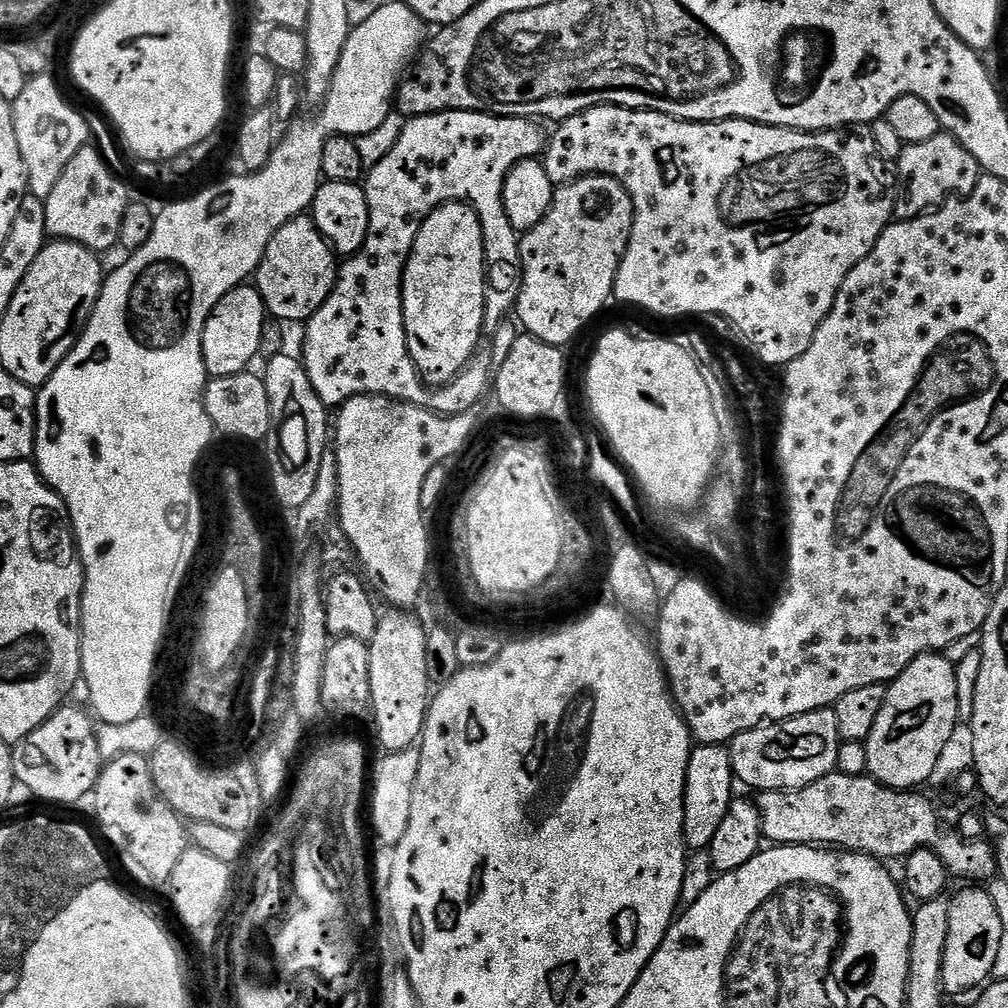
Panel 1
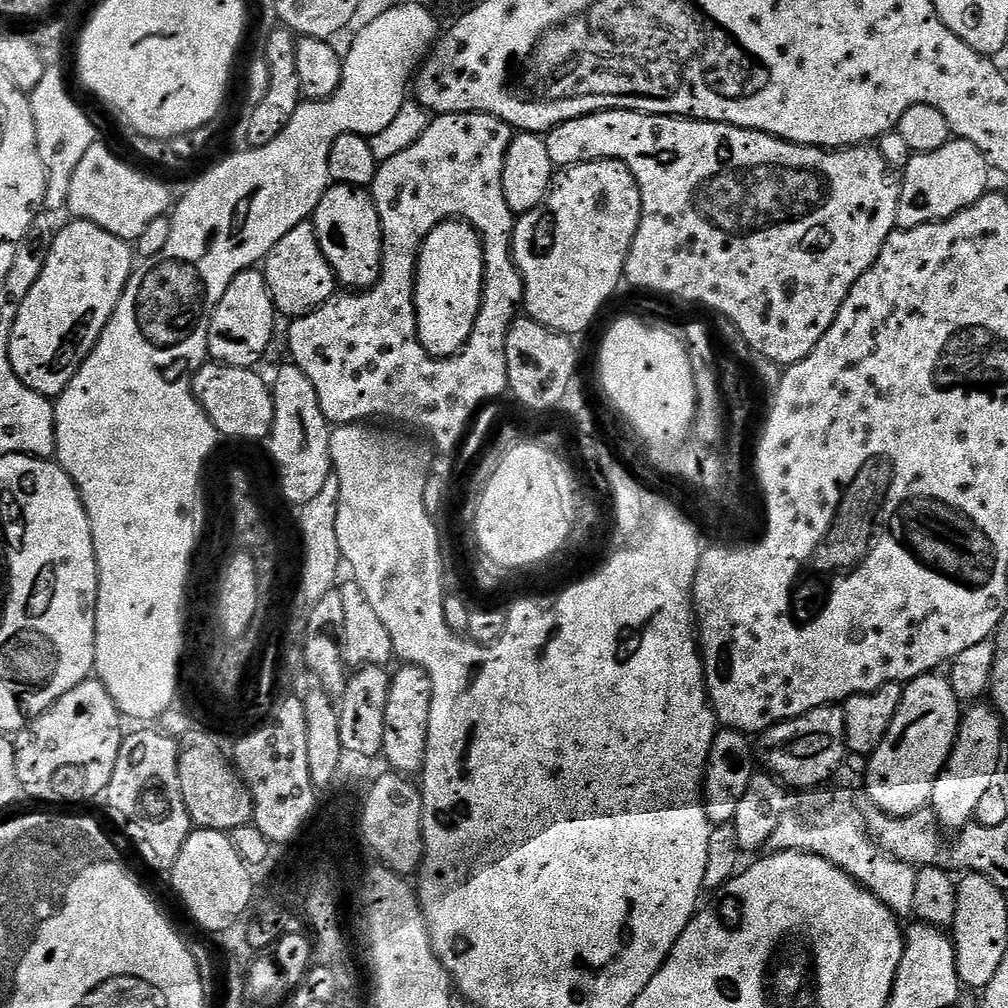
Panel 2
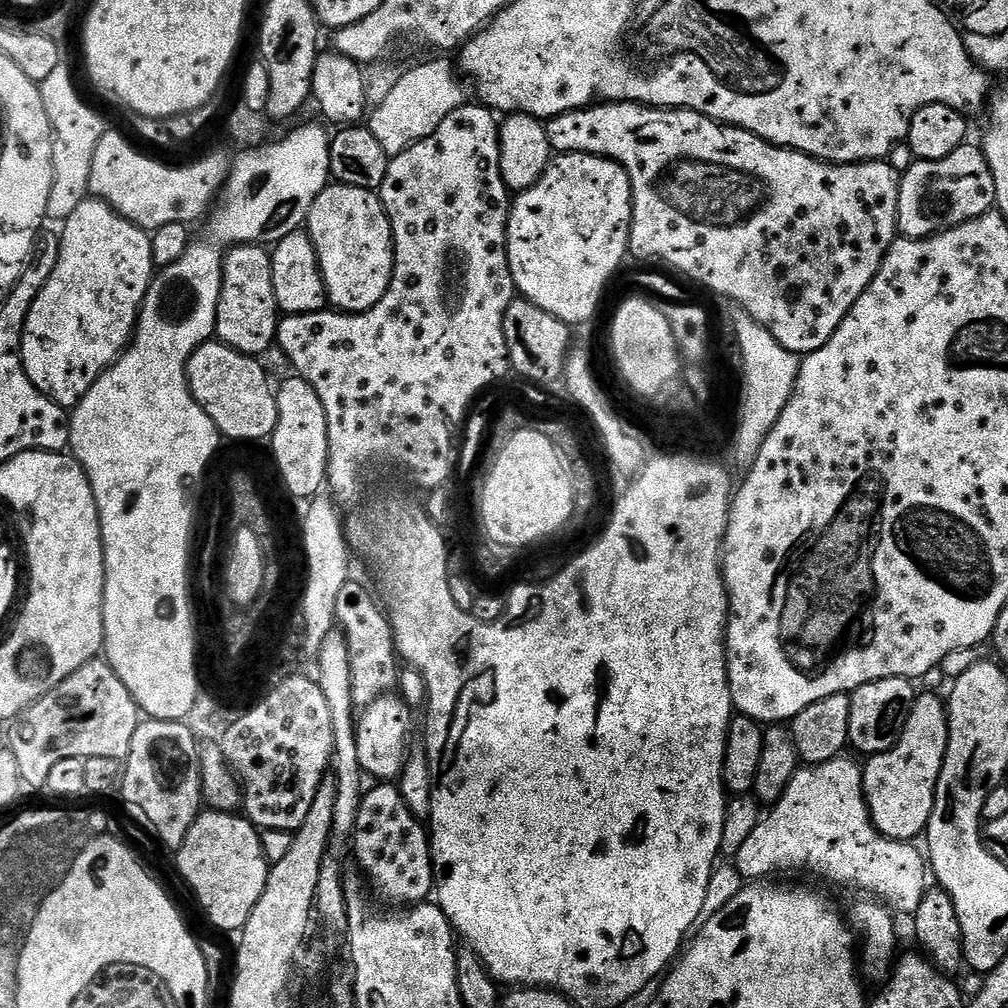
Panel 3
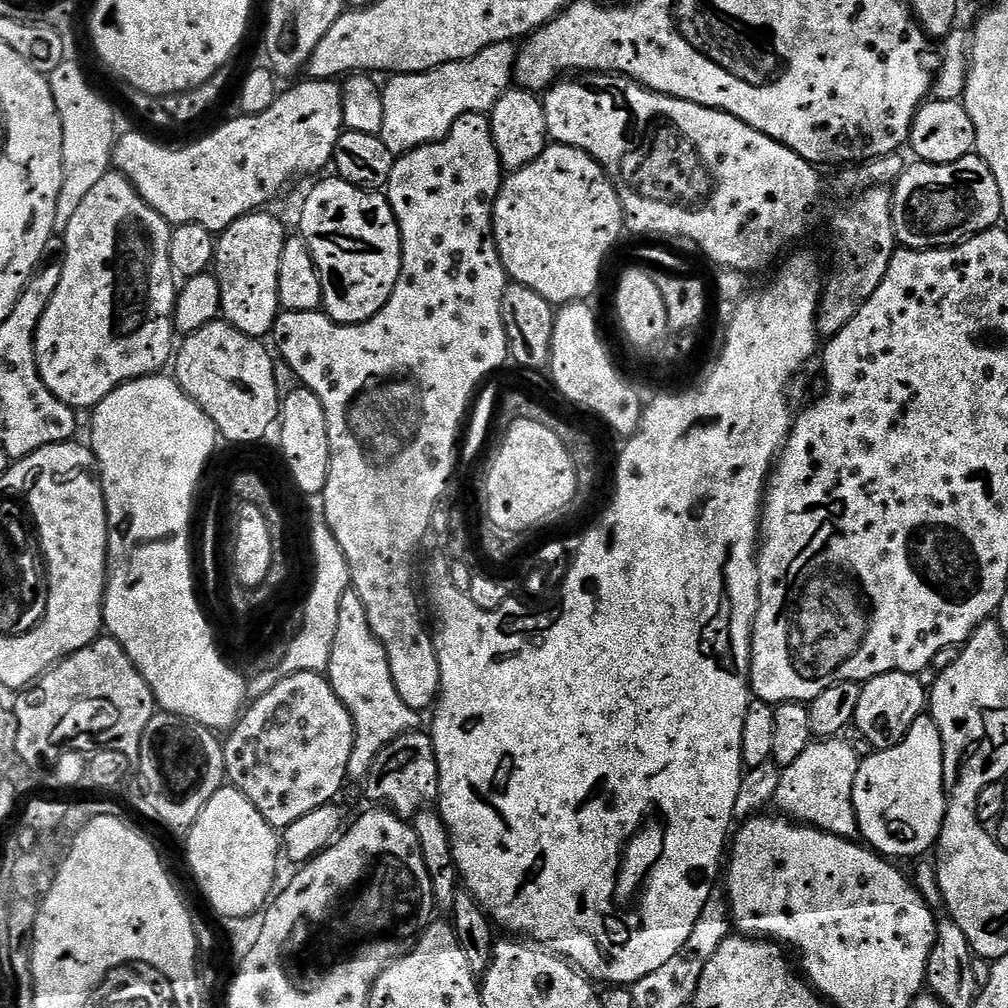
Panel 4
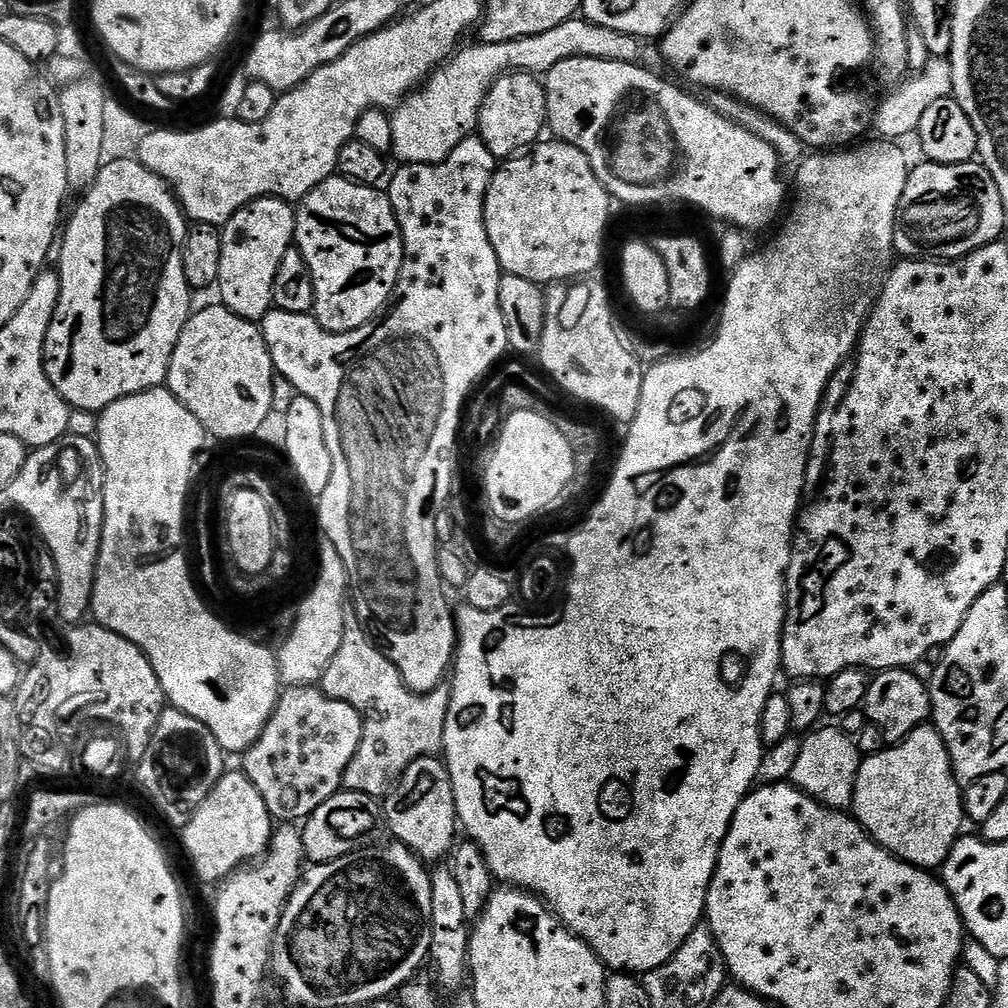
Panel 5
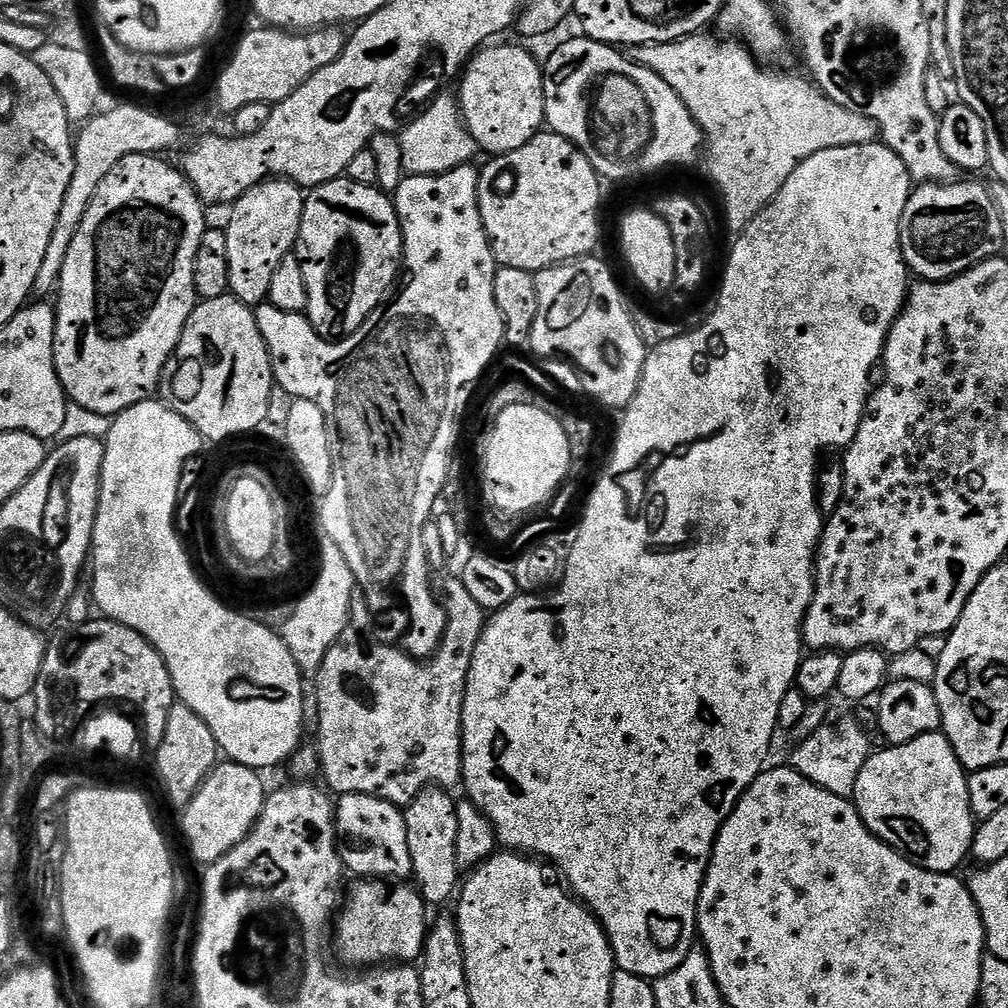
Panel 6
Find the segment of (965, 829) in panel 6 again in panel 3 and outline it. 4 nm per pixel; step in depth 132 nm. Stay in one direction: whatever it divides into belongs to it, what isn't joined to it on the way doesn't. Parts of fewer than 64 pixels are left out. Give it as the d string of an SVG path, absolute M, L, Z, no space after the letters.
M917 695L914 706L910 710L910 718L906 718L906 726L900 735L900 741L889 750L879 752L863 765L864 797L872 815L874 826L883 836L891 840L905 842L915 841L915 836L923 837L928 830L930 814L936 801L936 783L942 770L944 755L948 749L948 710L943 699L936 696Z

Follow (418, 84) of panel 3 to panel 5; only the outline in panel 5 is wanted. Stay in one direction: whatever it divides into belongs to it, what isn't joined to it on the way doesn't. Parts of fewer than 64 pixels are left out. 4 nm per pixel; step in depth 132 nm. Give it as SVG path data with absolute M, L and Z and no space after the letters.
M573 18L562 22L562 26L554 26L554 30L546 30L546 34L493 44L473 42L469 48L461 47L448 63L440 65L396 105L391 113L394 130L391 155L397 156L401 165L442 162L454 146L477 131L486 94L500 77L513 72L547 74L558 62L579 56L635 64L638 60L636 44L637 37L606 30L583 18Z

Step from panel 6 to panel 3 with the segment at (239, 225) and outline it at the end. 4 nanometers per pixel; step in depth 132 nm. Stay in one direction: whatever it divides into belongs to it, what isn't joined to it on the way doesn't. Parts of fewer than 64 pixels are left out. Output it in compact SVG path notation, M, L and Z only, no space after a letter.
M237 244L224 257L215 339L242 354L260 358L276 343L277 323L278 309L274 298L274 274L269 249L259 244Z

